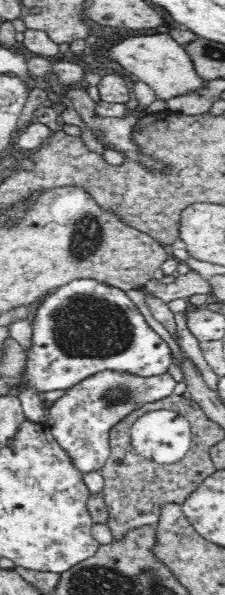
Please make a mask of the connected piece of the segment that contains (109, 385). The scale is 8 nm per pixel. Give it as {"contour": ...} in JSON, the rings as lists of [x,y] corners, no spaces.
{"contour":[[[105,369],[66,389],[49,407],[45,425],[50,429],[55,442],[68,453],[73,467],[79,473],[84,476],[85,473],[100,471],[111,453],[111,429],[143,405],[173,395],[176,384],[173,375],[168,372],[142,377],[135,373]]]}

